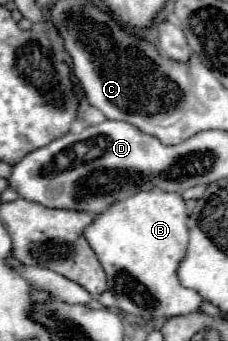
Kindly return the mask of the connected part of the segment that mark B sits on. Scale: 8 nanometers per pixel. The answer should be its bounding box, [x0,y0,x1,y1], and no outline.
[84,189,202,321]

